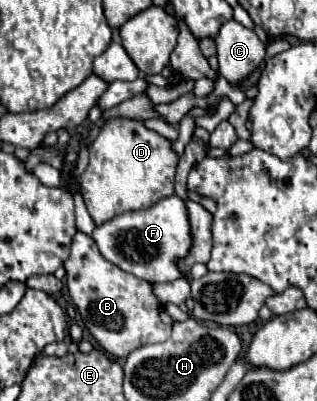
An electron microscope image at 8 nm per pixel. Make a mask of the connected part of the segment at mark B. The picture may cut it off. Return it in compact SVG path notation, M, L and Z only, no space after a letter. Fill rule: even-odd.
M81 231L75 233L71 255L65 261L65 271L69 297L85 327L99 347L115 359L125 359L133 349L147 343L161 343L171 335L171 325L165 325L159 317L161 303L151 291L151 283L117 269L111 261L105 261L89 235Z

